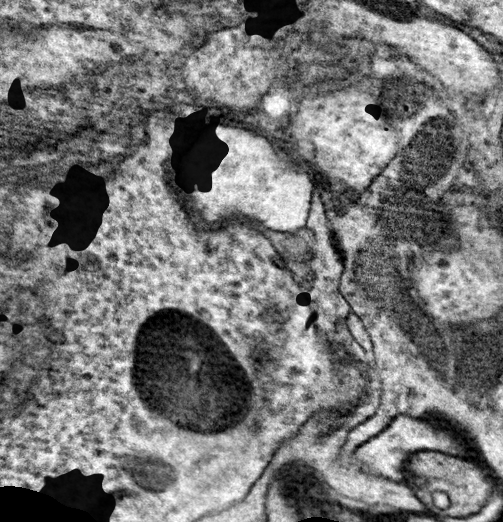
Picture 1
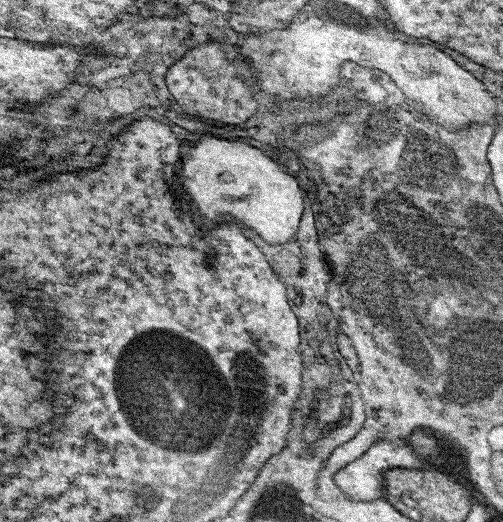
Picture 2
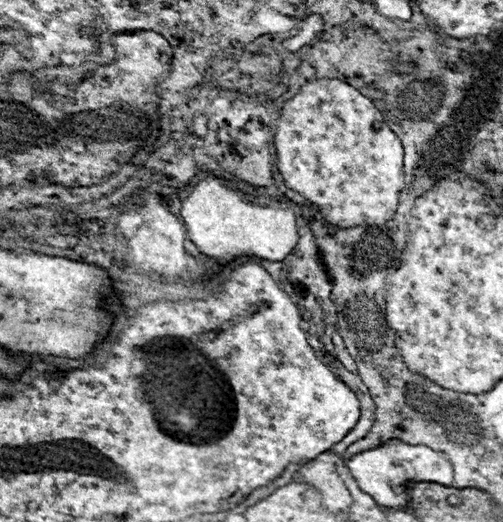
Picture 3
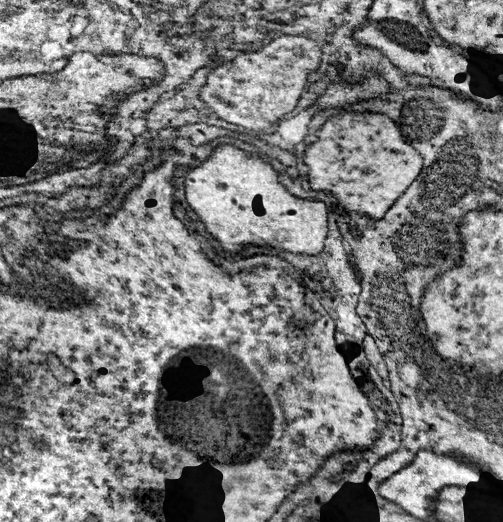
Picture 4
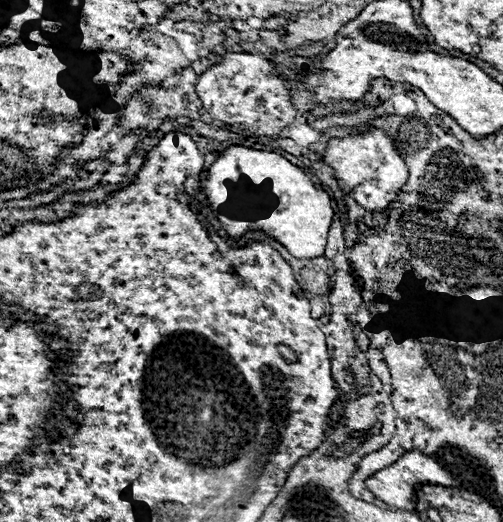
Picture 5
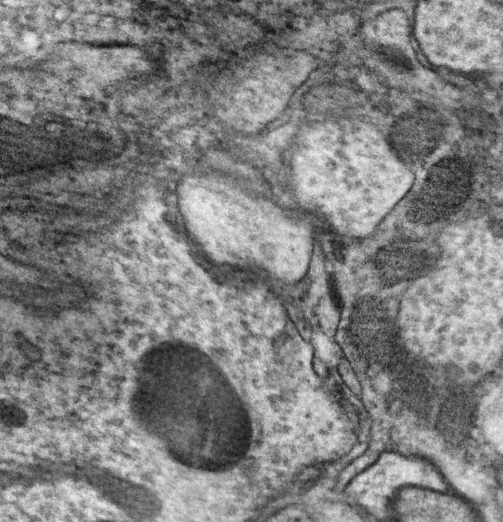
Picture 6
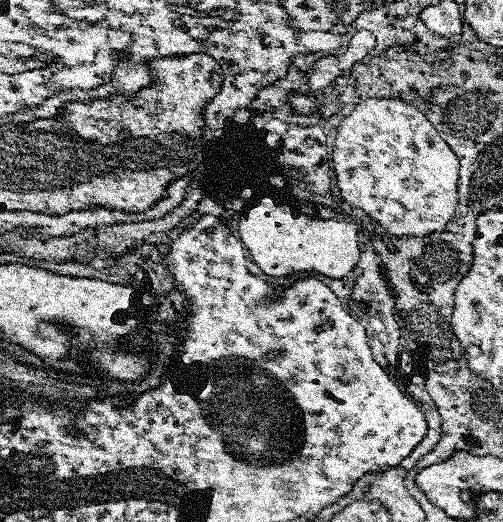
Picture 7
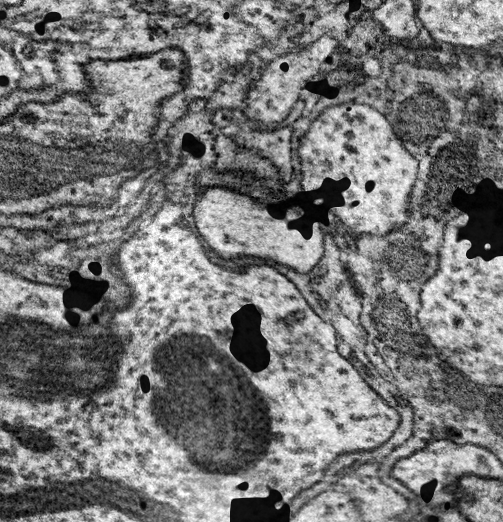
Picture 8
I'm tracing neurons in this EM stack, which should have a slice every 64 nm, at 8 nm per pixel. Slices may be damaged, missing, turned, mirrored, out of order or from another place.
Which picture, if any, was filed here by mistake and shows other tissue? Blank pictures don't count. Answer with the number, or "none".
none

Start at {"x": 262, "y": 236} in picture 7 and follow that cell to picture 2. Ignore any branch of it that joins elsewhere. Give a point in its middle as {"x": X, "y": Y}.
{"x": 223, "y": 177}

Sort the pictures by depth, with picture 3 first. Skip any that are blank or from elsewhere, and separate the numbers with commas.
3, 7, 8, 6, 4, 1, 5, 2

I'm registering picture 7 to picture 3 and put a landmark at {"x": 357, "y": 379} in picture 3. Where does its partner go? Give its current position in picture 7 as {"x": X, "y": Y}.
{"x": 424, "y": 393}

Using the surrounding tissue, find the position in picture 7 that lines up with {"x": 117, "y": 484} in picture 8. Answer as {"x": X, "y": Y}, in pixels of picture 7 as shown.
{"x": 155, "y": 475}

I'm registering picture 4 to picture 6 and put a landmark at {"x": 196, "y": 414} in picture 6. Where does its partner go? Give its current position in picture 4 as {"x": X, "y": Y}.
{"x": 218, "y": 412}

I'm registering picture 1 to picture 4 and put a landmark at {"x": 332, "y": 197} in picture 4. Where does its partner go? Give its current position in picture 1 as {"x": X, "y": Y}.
{"x": 314, "y": 170}

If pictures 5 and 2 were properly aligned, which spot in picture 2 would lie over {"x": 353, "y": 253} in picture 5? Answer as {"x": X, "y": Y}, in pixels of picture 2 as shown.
{"x": 325, "y": 240}

